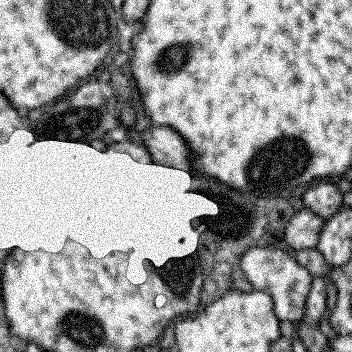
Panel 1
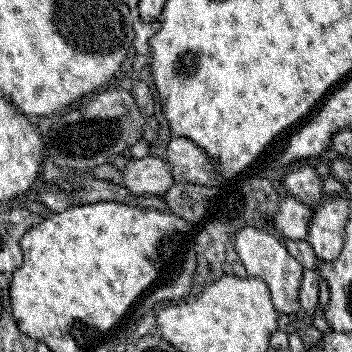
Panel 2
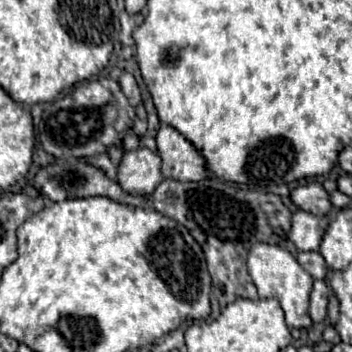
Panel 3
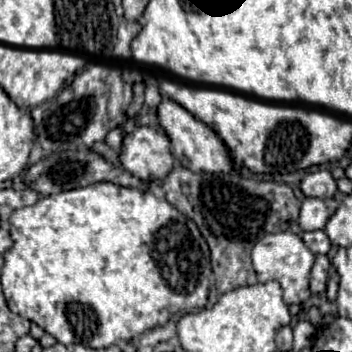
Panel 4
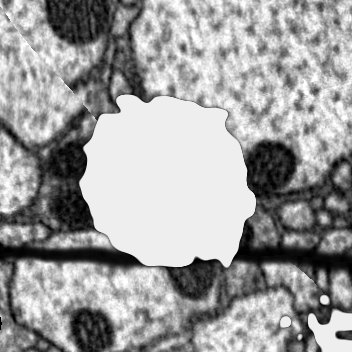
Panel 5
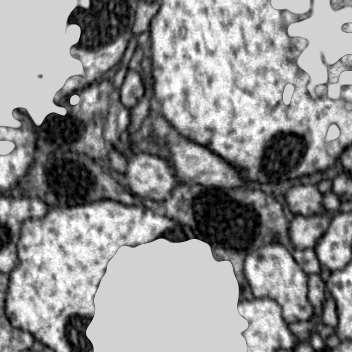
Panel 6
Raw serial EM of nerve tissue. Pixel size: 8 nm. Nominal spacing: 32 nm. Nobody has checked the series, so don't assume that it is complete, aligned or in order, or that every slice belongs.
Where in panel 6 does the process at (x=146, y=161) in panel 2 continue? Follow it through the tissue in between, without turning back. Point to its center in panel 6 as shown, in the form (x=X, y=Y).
(x=152, y=178)

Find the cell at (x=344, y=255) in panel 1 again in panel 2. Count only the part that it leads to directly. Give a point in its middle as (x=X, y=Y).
(x=326, y=238)

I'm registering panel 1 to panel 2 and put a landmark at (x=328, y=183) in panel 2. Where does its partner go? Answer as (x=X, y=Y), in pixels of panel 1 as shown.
(x=345, y=196)

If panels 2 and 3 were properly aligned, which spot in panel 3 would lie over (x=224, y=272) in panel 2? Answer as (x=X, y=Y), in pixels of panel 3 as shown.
(x=237, y=294)

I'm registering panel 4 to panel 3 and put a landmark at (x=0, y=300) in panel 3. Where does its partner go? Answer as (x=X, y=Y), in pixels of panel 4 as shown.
(x=6, y=281)

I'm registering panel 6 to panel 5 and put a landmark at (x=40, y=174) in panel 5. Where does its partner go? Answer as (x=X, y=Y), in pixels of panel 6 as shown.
(x=36, y=137)

